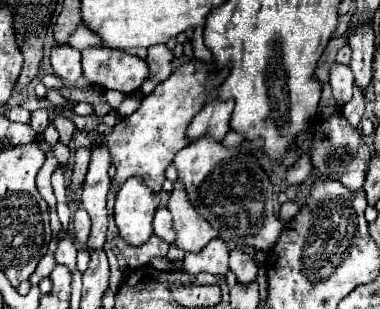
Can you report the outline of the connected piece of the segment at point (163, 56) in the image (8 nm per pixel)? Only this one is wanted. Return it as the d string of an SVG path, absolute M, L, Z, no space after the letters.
M154 45L152 49L148 49L146 63L148 63L150 75L142 85L144 95L152 93L156 89L156 85L160 85L172 73L172 67L170 67L172 59L174 59L174 55L170 49L166 49L166 45Z

